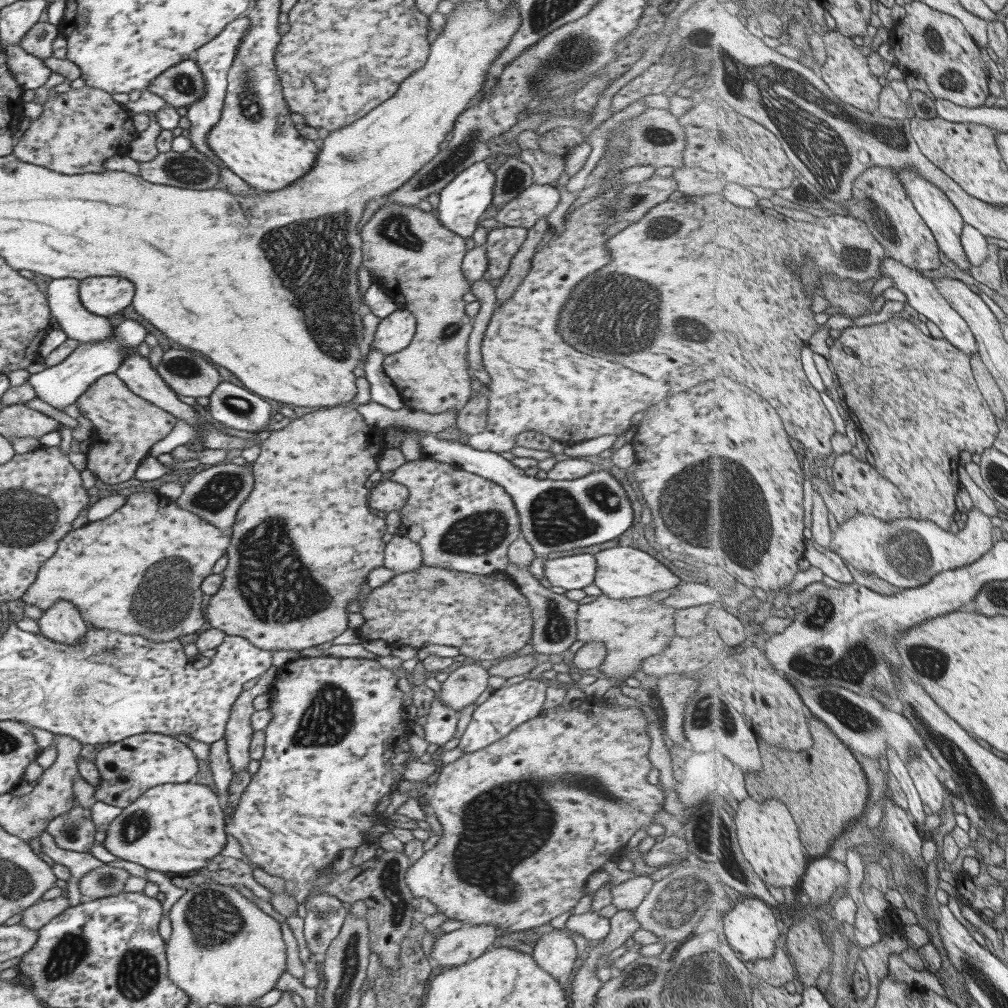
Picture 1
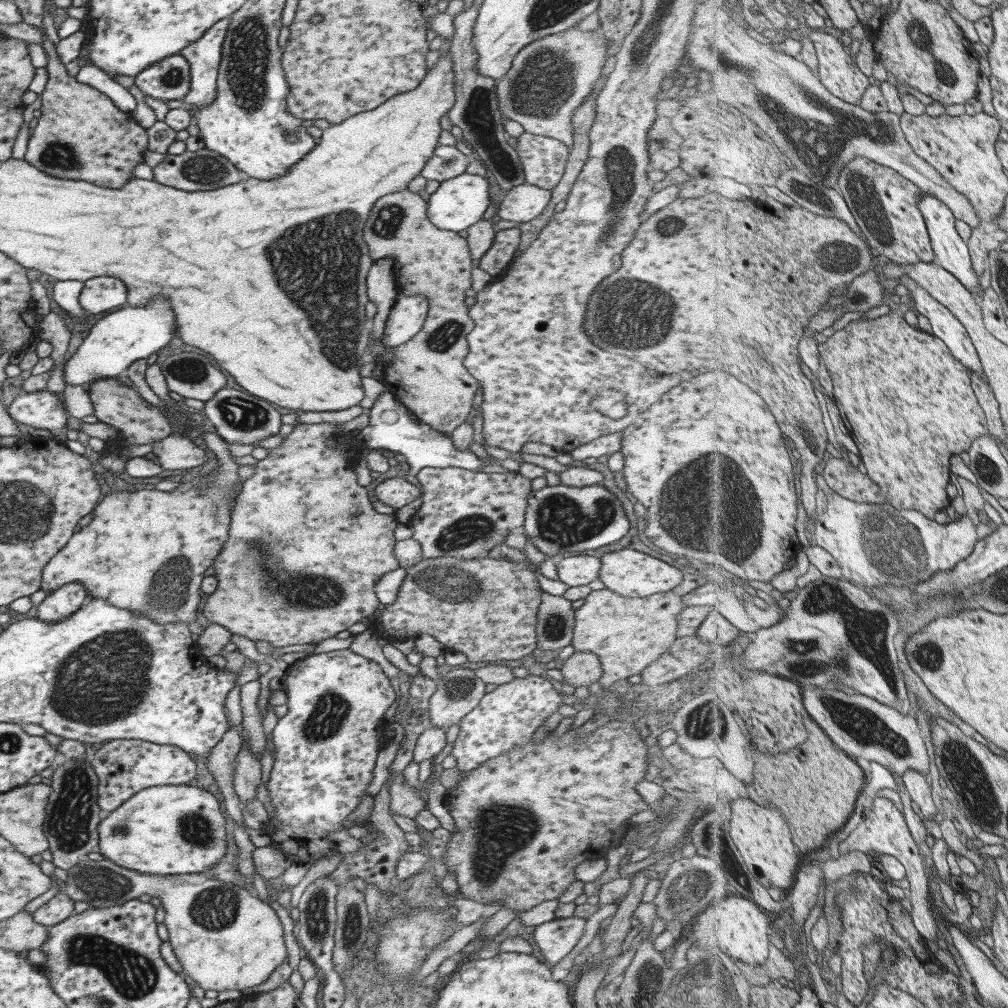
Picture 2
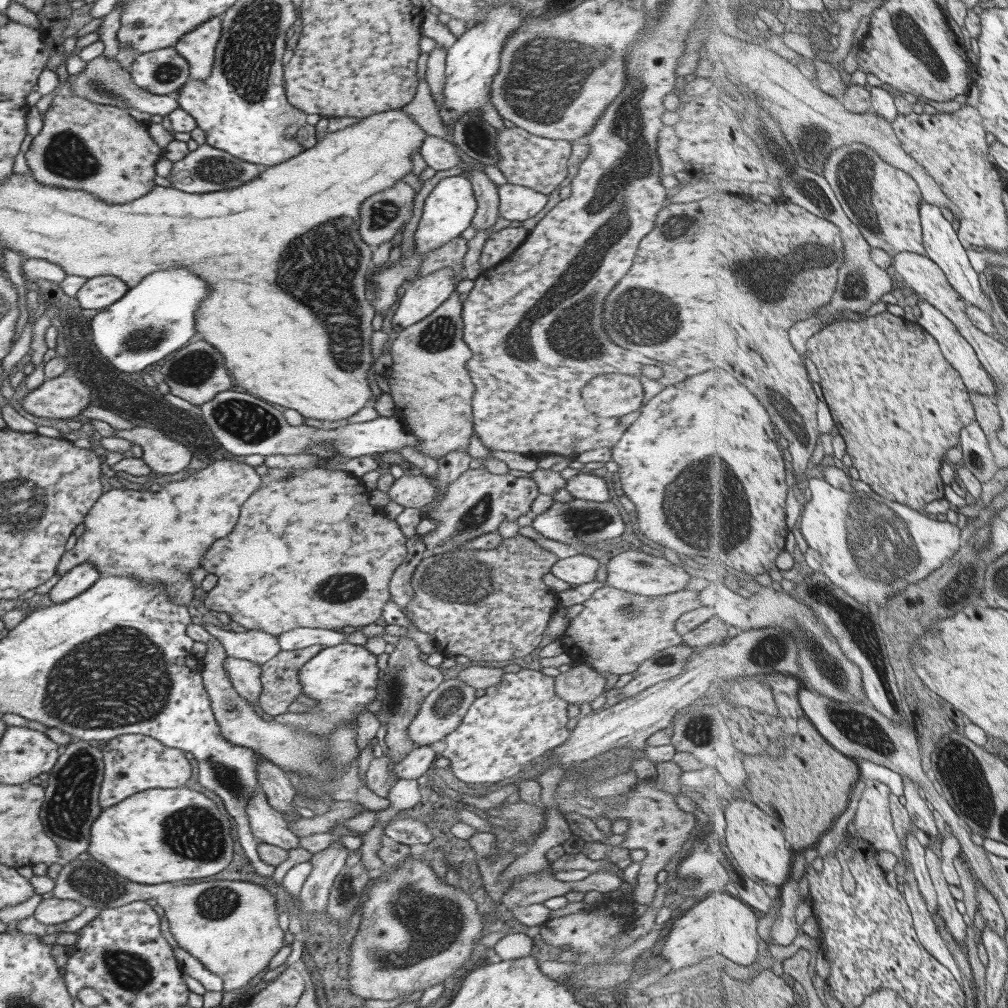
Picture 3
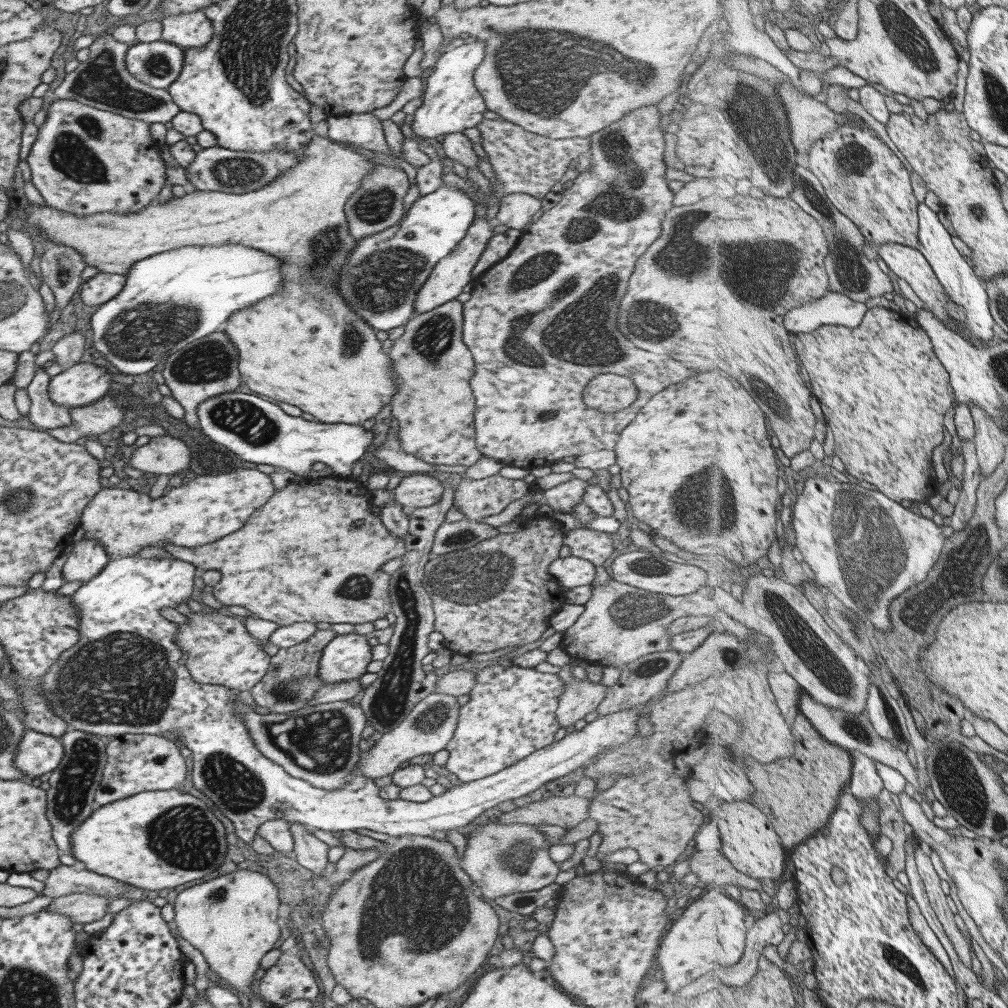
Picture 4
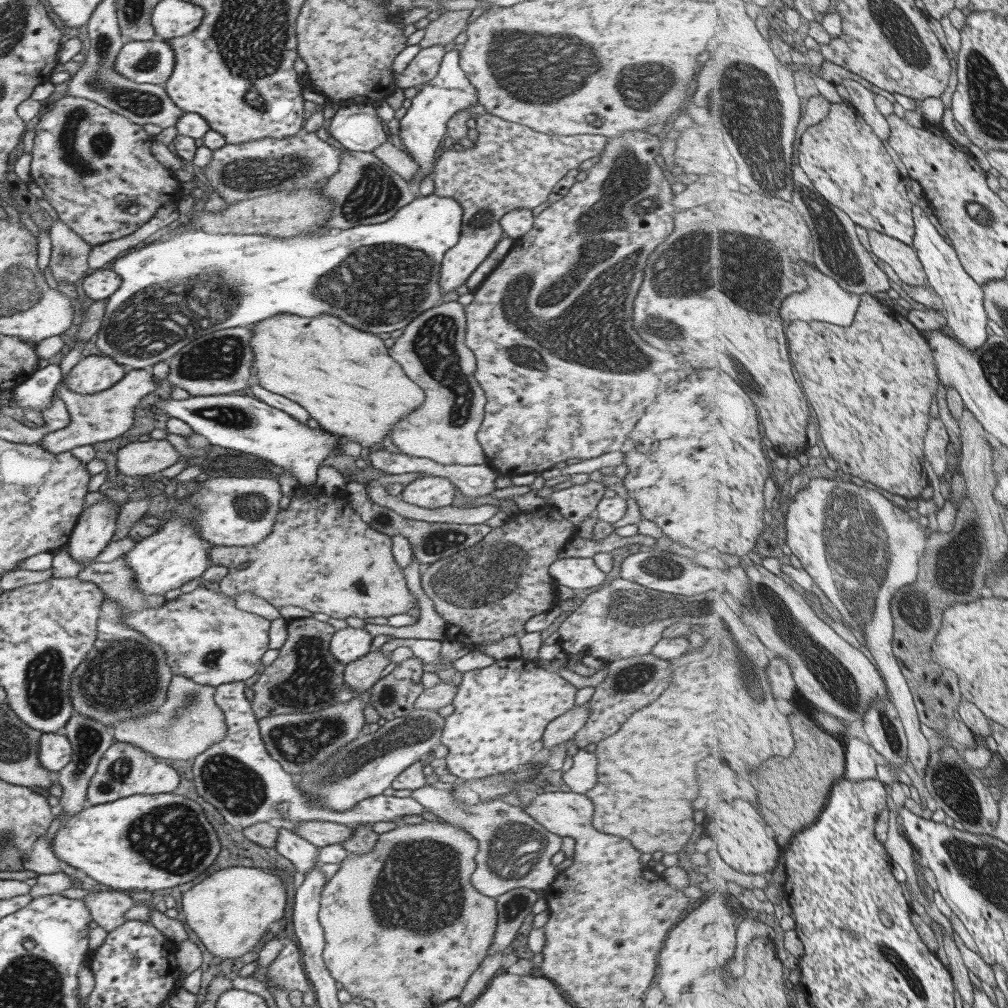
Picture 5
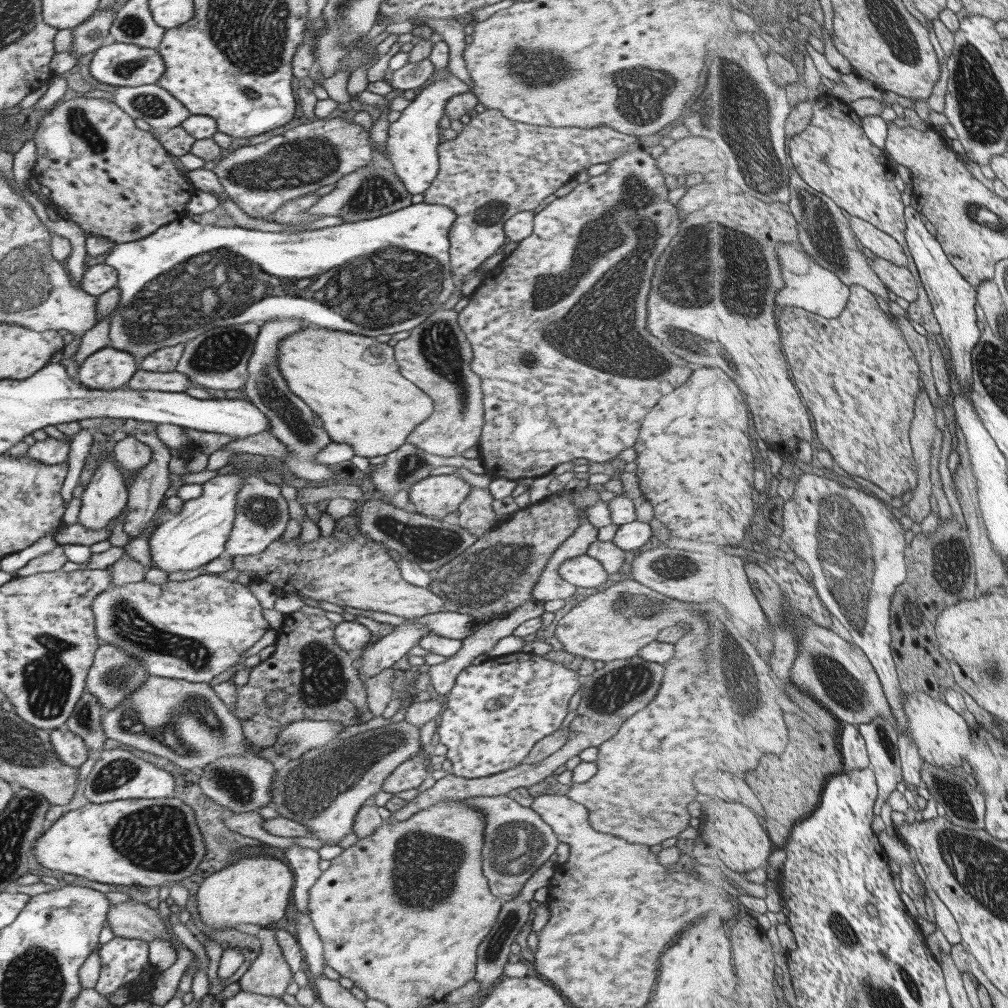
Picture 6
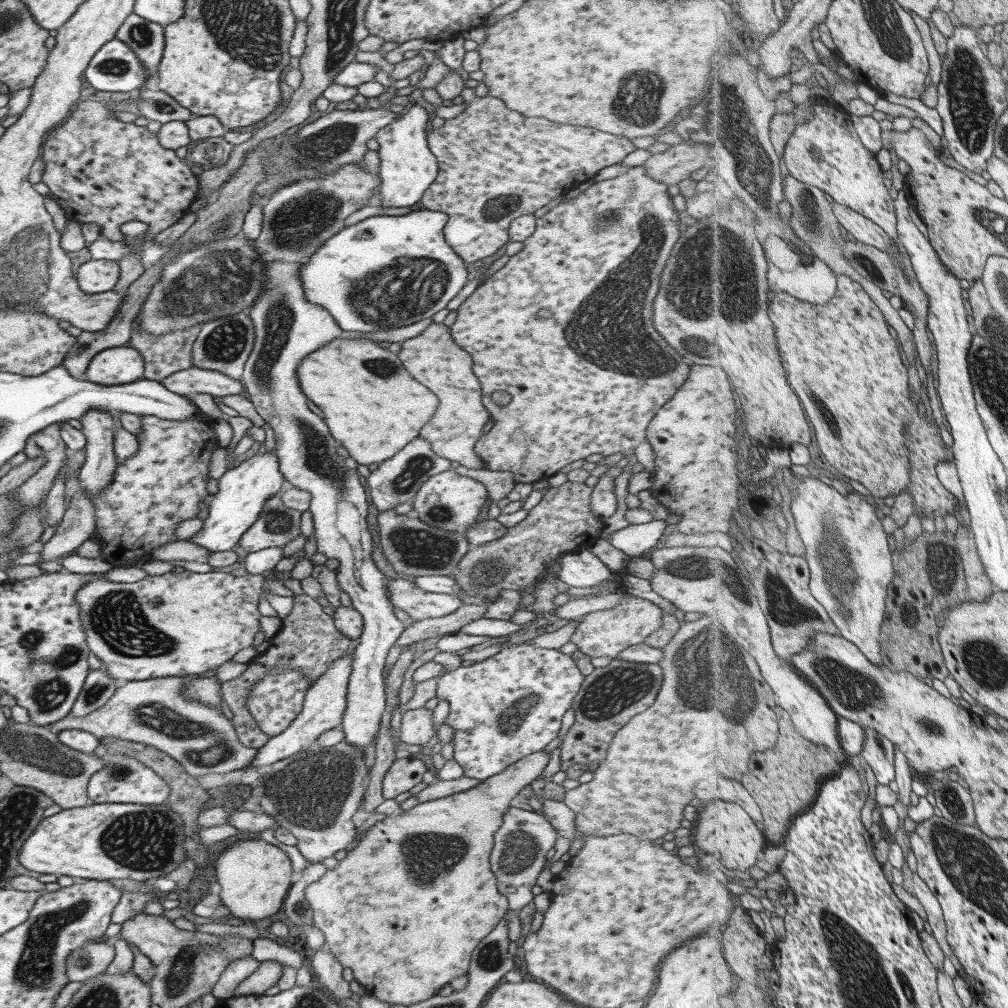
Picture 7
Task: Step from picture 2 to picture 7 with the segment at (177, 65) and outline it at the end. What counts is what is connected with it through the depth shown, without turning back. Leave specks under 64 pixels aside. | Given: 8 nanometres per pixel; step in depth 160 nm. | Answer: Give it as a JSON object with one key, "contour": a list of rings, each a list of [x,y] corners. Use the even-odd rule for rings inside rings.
{"contour":[[[120,40],[101,45],[84,69],[84,78],[101,92],[133,92],[144,86],[145,70],[141,61]]]}

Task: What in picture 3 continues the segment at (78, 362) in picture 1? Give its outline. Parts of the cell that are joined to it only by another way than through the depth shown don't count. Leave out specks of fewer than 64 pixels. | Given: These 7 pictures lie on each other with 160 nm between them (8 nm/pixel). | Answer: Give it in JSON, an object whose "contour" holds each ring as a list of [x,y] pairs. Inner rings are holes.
{"contour":[[[169,268],[163,272],[153,272],[151,276],[143,278],[139,284],[127,289],[123,297],[100,310],[90,320],[91,340],[99,351],[99,354],[106,358],[117,370],[121,372],[133,372],[137,374],[145,366],[161,360],[163,356],[179,350],[189,339],[196,339],[195,328],[193,328],[193,310],[195,306],[205,298],[207,290],[205,284],[195,278],[185,268]]]}

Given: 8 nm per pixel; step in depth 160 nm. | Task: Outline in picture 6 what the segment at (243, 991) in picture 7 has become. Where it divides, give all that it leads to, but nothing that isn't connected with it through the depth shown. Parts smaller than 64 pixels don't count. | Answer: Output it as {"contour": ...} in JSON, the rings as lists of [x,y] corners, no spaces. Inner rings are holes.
{"contour":[[[261,927],[255,936],[260,941],[260,950],[237,980],[240,991],[280,998],[292,980],[292,972],[283,958],[272,929]]]}

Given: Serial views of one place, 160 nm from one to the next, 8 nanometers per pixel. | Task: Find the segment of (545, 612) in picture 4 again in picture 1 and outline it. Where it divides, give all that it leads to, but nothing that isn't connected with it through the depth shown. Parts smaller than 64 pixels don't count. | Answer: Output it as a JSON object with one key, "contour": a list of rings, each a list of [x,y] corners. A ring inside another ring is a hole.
{"contour":[[[422,565],[411,572],[393,575],[385,584],[371,589],[361,602],[359,614],[363,617],[357,633],[362,639],[383,640],[394,647],[410,646],[423,648],[428,644],[455,646],[466,661],[478,660],[481,663],[505,657],[519,650],[531,639],[531,608],[527,599],[504,572],[479,575],[452,571],[447,568]]]}

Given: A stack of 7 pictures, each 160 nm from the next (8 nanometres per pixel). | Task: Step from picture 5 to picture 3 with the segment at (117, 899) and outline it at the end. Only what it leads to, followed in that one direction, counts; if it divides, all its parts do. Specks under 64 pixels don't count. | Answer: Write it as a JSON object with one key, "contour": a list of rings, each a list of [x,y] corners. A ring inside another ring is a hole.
{"contour":[[[45,896],[32,915],[41,924],[59,924],[77,916],[84,908],[85,906],[81,906],[74,900]]]}

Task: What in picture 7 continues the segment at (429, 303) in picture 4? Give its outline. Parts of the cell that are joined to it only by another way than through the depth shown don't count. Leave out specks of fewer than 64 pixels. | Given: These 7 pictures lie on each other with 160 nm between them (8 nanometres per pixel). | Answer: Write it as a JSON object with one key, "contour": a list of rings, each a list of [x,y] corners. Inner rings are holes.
{"contour":[[[463,88],[460,92],[460,96],[463,100],[461,104],[467,104],[467,107],[465,107],[457,117],[445,120],[445,123],[443,123],[439,129],[429,127],[429,131],[425,132],[427,133],[427,146],[436,158],[438,171],[434,181],[422,192],[422,197],[418,200],[418,202],[420,202],[420,208],[435,212],[444,212],[446,214],[447,219],[442,230],[444,232],[444,241],[465,264],[477,262],[477,260],[481,260],[481,258],[487,258],[487,256],[495,254],[501,246],[505,245],[508,242],[508,224],[515,217],[533,214],[537,208],[541,208],[541,206],[547,204],[547,202],[551,202],[551,200],[557,198],[557,196],[561,197],[571,189],[574,189],[581,182],[588,178],[593,178],[595,173],[601,170],[601,168],[611,166],[611,164],[619,164],[629,152],[633,152],[633,150],[636,149],[633,147],[631,139],[627,137],[607,134],[596,128],[559,124],[543,118],[527,118],[514,110],[509,110],[504,103],[497,98],[487,95],[484,97],[475,97],[473,92],[473,88]]]}

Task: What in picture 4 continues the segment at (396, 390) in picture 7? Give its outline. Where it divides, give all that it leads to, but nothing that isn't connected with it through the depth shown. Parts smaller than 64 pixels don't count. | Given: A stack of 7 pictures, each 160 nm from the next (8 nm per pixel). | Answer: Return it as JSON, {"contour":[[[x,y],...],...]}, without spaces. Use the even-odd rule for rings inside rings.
{"contour":[[[315,133],[310,142],[300,151],[300,159],[269,184],[243,194],[227,194],[217,191],[188,190],[181,197],[169,197],[164,203],[153,200],[135,214],[102,212],[78,217],[63,212],[51,205],[37,206],[28,203],[24,209],[26,224],[33,224],[54,244],[72,248],[82,256],[87,267],[95,267],[99,273],[127,274],[134,262],[139,262],[153,254],[167,252],[181,246],[223,246],[223,244],[243,244],[267,252],[283,262],[283,294],[271,294],[249,308],[237,310],[229,316],[221,332],[239,354],[238,371],[240,380],[255,394],[291,404],[325,424],[362,424],[375,418],[380,409],[390,404],[396,391],[394,372],[390,370],[390,360],[383,352],[376,332],[359,318],[339,296],[335,283],[339,279],[339,268],[355,240],[347,232],[347,220],[343,206],[360,186],[362,176],[374,170],[374,163],[365,154],[340,142],[319,137]],[[281,298],[291,304],[311,304],[311,306],[281,306]]]}

